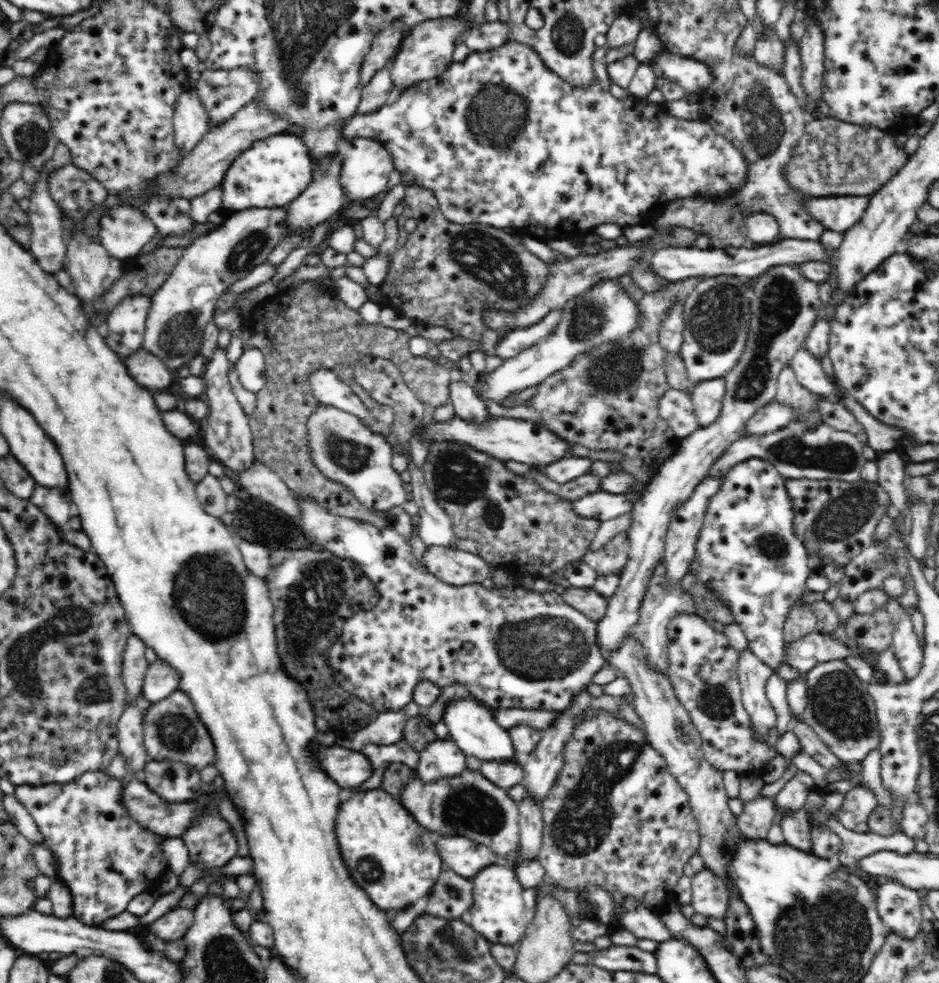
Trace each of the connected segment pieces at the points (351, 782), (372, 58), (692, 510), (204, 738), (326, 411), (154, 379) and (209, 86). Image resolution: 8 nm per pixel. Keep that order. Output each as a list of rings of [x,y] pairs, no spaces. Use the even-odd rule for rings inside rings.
[[[318,740],[309,741],[306,750],[321,771],[333,778],[340,788],[355,790],[372,776],[374,769],[362,752],[342,748],[338,744],[331,747]]]
[[[395,20],[389,28],[373,38],[370,52],[362,62],[359,80],[362,86],[368,84],[378,69],[382,70],[387,67],[388,60],[392,59],[392,56],[396,56],[396,50],[400,49],[400,42],[405,35],[404,24]]]
[[[707,476],[696,486],[694,494],[686,500],[673,515],[665,539],[665,554],[663,560],[667,563],[672,583],[680,582],[681,578],[689,571],[690,562],[694,560],[694,553],[710,500],[721,490],[723,478]]]
[[[174,691],[168,698],[152,703],[144,712],[144,745],[152,760],[172,759],[202,771],[215,762],[215,744],[207,725],[200,719],[187,692]]]
[[[319,403],[316,404],[315,411],[307,420],[307,431],[310,436],[311,456],[320,473],[333,482],[346,485],[361,504],[375,511],[384,512],[407,502],[407,493],[403,488],[405,483],[402,481],[400,473],[392,466],[394,456],[392,447],[381,434],[376,435],[357,416]]]
[[[142,347],[124,358],[128,372],[138,384],[149,389],[165,390],[174,382],[176,372],[169,369],[160,357],[154,356]]]
[[[241,66],[228,71],[205,68],[201,72],[193,87],[206,107],[213,127],[228,122],[237,110],[258,95],[262,82],[258,71],[252,70],[251,66]]]

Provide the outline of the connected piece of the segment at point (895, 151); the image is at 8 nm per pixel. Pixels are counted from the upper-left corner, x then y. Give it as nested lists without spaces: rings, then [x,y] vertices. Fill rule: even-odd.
[[[827,117],[810,119],[790,160],[787,180],[803,193],[823,196],[871,196],[908,162],[909,156],[894,142],[894,133]]]

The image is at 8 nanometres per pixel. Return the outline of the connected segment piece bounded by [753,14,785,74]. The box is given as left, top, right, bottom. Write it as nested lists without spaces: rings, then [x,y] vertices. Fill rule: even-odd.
[[[760,17],[753,21],[753,26],[757,31],[754,59],[758,64],[768,67],[774,71],[783,74],[785,68],[785,44],[776,37],[776,30],[769,29],[766,31]]]

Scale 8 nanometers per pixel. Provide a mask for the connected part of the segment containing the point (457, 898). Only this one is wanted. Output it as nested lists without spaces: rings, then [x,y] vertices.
[[[444,867],[428,896],[424,913],[444,919],[466,919],[466,912],[473,903],[472,880],[473,877],[460,876]]]

